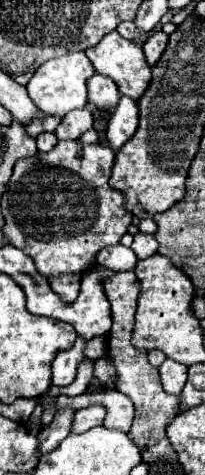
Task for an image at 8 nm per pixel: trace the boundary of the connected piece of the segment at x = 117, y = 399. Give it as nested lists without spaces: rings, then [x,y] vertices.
[[[102,389],[102,391],[86,391],[82,393],[80,399],[72,399],[72,397],[56,397],[54,399],[54,409],[84,409],[90,405],[102,405],[106,409],[106,419],[104,419],[104,427],[106,429],[118,429],[128,433],[132,427],[132,419],[134,419],[134,405],[130,399],[126,399],[122,393],[112,391],[112,389]]]

